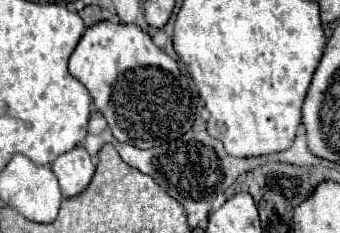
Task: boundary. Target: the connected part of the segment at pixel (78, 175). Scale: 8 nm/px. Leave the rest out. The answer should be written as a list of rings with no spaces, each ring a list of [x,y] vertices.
[[[74,146],[72,150],[58,156],[52,164],[54,174],[58,176],[64,198],[78,196],[94,176],[94,164],[84,146]]]

